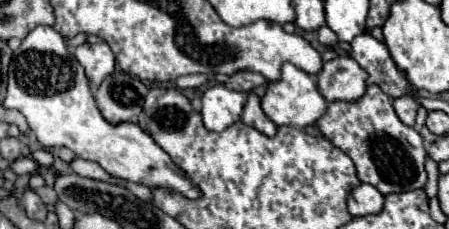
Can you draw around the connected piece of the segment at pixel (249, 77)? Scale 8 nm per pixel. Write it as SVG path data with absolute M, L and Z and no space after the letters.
M238 71L234 75L228 77L228 81L224 83L228 89L240 89L240 91L252 91L258 85L264 85L266 79L260 73L252 73L252 71Z

